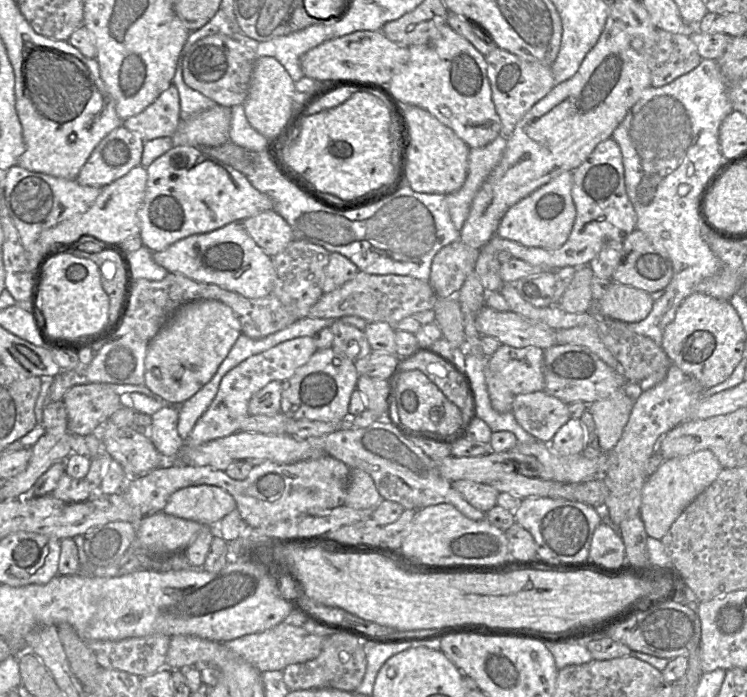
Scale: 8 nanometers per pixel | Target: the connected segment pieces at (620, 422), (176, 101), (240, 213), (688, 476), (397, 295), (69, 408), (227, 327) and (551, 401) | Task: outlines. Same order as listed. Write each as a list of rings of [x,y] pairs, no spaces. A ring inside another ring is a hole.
[[[622,388],[607,398],[589,405],[603,452],[610,452],[618,443],[628,423],[634,403],[635,401],[627,396]]]
[[[172,84],[147,108],[123,121],[123,125],[144,141],[149,141],[160,137],[172,137],[180,120],[180,95],[176,86]]]
[[[174,146],[147,168],[145,195],[138,210],[140,238],[150,251],[167,249],[173,243],[194,234],[209,233],[234,221],[243,221],[263,211],[273,210],[273,200],[257,190],[245,175],[232,166],[205,154],[198,147]]]
[[[707,449],[687,456],[665,459],[657,470],[648,476],[642,489],[640,517],[648,536],[655,539],[662,539],[686,507],[716,480],[723,468],[714,453]]]
[[[359,271],[357,275],[341,287],[323,293],[310,308],[308,318],[340,319],[356,316],[367,323],[387,322],[396,325],[402,319],[425,310],[432,310],[438,300],[429,282],[405,275],[376,275]]]
[[[111,383],[75,385],[63,396],[68,430],[81,436],[98,432],[102,424],[121,406],[120,396],[111,388]]]
[[[197,300],[182,305],[148,345],[144,385],[169,405],[180,406],[212,379],[240,334],[241,324],[226,304]]]
[[[545,390],[516,395],[511,412],[526,432],[549,444],[560,427],[572,418],[569,404]]]

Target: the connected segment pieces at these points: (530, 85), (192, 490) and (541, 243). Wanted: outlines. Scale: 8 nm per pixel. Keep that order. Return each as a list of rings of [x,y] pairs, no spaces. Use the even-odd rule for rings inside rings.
[[[494,48],[486,55],[487,77],[492,101],[501,120],[501,136],[508,138],[521,118],[555,86],[551,66],[520,59],[516,55]]]
[[[198,485],[174,492],[163,512],[203,525],[216,526],[235,508],[235,499],[224,489],[213,485]]]
[[[564,172],[513,205],[501,219],[495,235],[528,247],[555,250],[568,240],[576,218],[572,199],[572,172]]]

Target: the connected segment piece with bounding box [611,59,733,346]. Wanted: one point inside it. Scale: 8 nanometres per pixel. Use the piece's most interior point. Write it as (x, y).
(669, 140)

